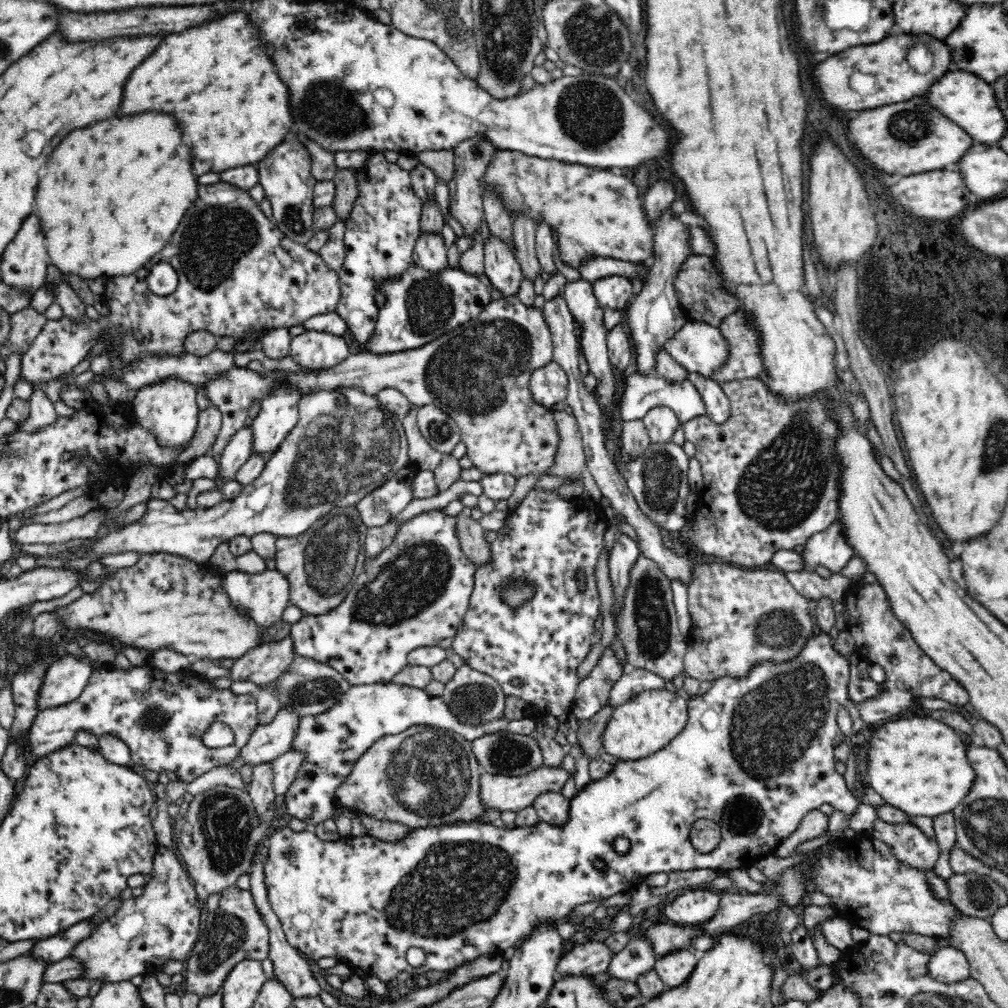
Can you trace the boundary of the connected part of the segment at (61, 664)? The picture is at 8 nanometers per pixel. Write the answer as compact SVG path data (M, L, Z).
M70 654L49 666L36 698L39 712L60 708L75 701L86 688L92 673L90 663L80 661Z

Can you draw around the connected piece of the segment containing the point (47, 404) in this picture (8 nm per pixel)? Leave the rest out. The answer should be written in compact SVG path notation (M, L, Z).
M40 385L33 388L33 394L29 402L30 415L26 420L18 423L18 431L34 434L43 431L57 421L58 413L55 411L52 402L46 397L46 393L40 390Z

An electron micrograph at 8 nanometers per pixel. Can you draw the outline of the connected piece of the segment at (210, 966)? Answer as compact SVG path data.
M235 884L226 886L220 892L221 898L215 911L206 912L199 937L186 958L184 992L194 993L198 999L210 998L221 992L227 974L243 960L262 961L269 954L268 927L254 905L250 890L240 889Z

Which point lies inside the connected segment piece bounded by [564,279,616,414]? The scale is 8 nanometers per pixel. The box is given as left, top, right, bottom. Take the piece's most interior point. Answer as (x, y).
(579, 296)

